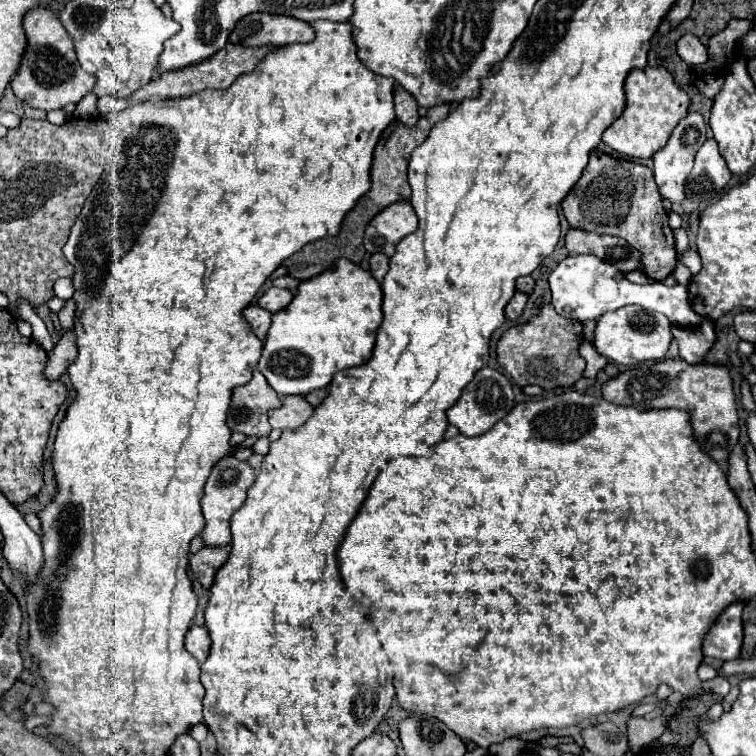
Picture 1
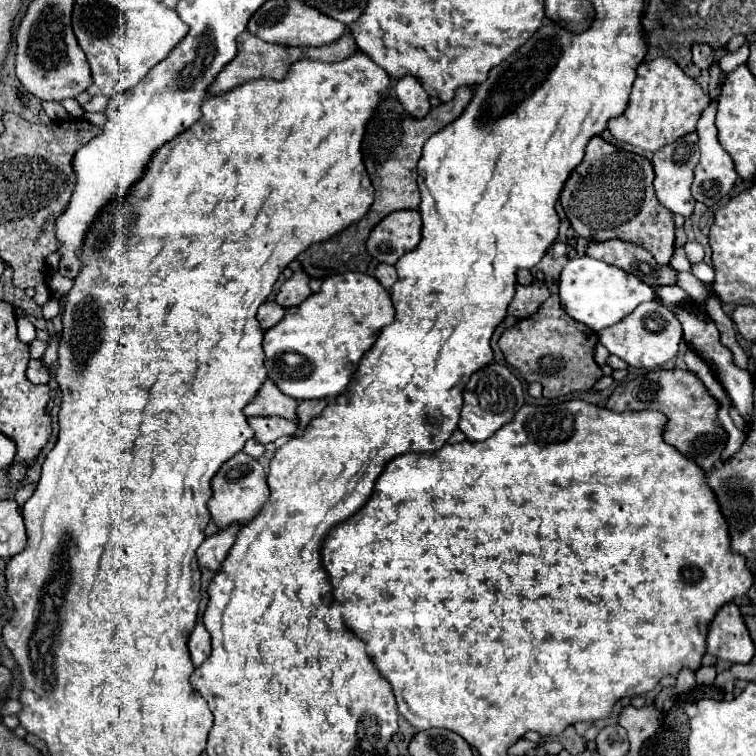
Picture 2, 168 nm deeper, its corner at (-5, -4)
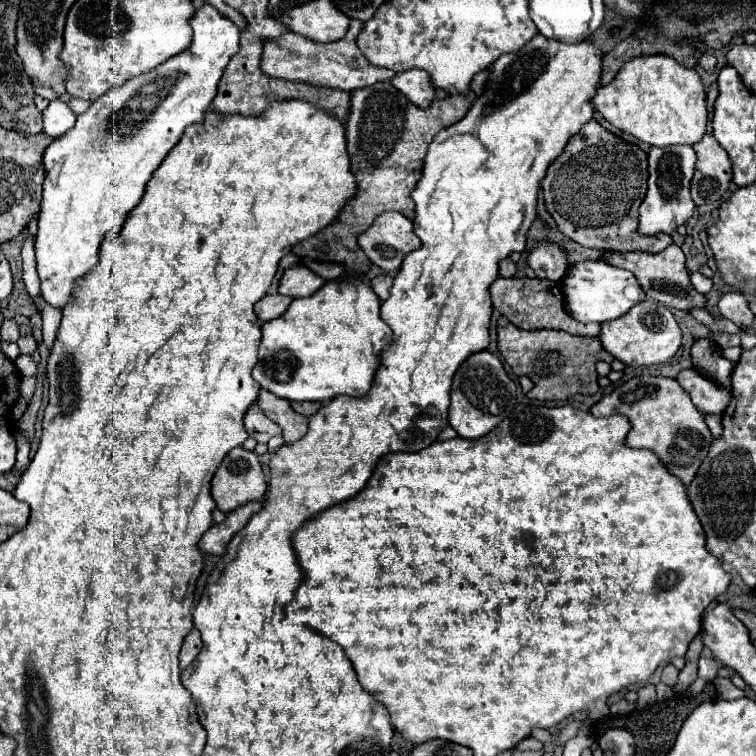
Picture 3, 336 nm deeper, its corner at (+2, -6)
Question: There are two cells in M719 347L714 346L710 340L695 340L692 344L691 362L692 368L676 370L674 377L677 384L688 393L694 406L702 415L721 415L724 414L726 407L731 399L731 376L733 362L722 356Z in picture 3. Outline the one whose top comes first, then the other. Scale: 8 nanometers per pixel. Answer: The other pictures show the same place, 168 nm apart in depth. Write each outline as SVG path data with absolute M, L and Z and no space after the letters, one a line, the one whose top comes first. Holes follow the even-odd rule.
M695 340L692 344L691 362L700 374L718 382L725 387L731 387L733 362L722 356L719 347L710 340Z
M695 367L676 370L674 377L702 415L724 414L731 399L729 387L700 374Z

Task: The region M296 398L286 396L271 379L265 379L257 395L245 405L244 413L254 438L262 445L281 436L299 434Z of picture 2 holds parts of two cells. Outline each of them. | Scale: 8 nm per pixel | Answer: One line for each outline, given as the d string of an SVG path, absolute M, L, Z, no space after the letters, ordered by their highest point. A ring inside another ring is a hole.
M265 379L263 386L257 391L257 395L245 405L244 413L248 419L285 415L289 420L298 421L297 408L296 398L286 396L271 379Z
M285 415L252 417L248 419L254 438L262 445L274 442L281 436L299 434L298 421L289 420Z

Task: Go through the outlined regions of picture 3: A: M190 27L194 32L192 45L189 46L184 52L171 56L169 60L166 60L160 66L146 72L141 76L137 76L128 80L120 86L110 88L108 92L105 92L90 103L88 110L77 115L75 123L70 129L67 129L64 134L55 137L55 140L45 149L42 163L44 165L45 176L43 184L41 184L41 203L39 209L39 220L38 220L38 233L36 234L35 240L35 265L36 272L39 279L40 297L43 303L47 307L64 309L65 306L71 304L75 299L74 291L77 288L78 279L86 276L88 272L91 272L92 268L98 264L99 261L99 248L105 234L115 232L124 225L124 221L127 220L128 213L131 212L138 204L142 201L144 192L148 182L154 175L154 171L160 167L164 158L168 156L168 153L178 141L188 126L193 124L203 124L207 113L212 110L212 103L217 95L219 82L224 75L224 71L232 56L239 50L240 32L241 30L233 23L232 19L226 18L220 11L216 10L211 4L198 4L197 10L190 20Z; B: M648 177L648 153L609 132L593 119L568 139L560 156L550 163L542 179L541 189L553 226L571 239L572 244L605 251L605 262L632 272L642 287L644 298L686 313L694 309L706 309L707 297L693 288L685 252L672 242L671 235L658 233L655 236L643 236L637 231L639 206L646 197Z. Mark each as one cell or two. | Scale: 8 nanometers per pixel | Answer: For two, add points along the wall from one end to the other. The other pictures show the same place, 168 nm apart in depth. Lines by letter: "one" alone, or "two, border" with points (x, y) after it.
A: one
B: two, border (672, 243), (656, 252), (640, 250), (605, 252)

